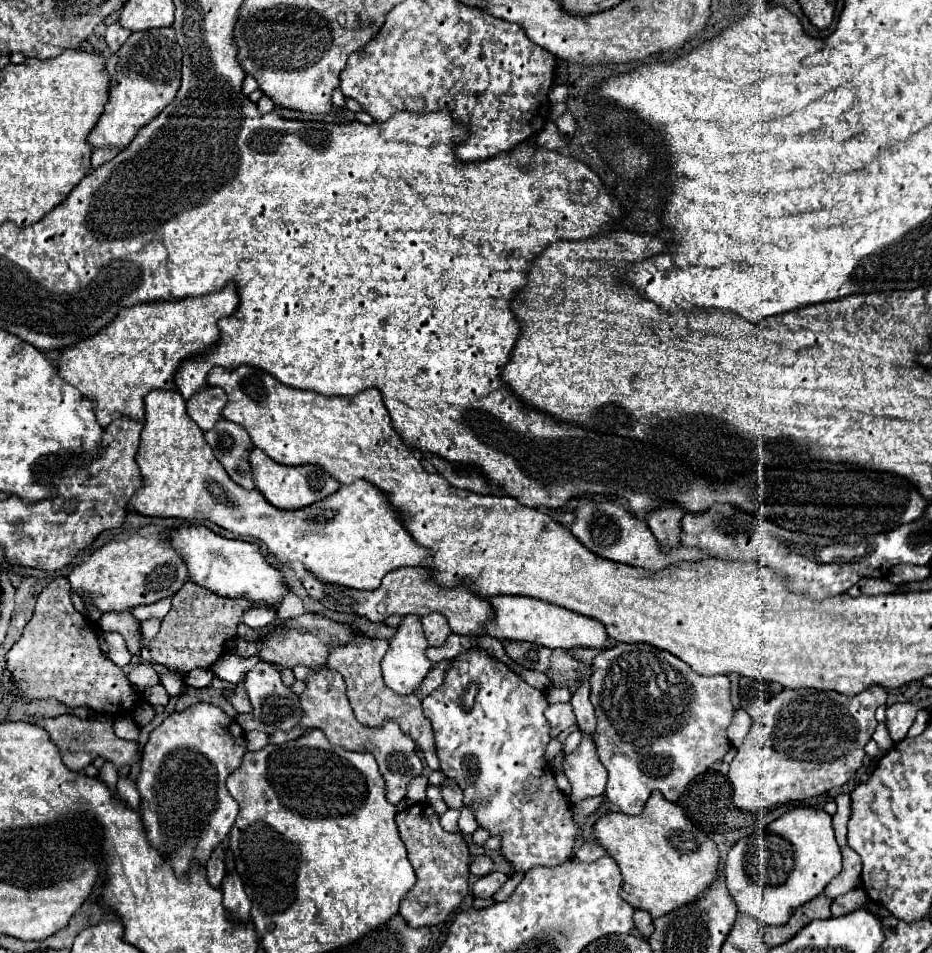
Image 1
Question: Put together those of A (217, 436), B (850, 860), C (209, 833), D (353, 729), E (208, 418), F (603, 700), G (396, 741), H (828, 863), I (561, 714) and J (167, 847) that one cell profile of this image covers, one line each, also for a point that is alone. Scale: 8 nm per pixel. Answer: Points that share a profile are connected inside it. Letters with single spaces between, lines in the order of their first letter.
A
B
C J
D G
E
F
H
I

